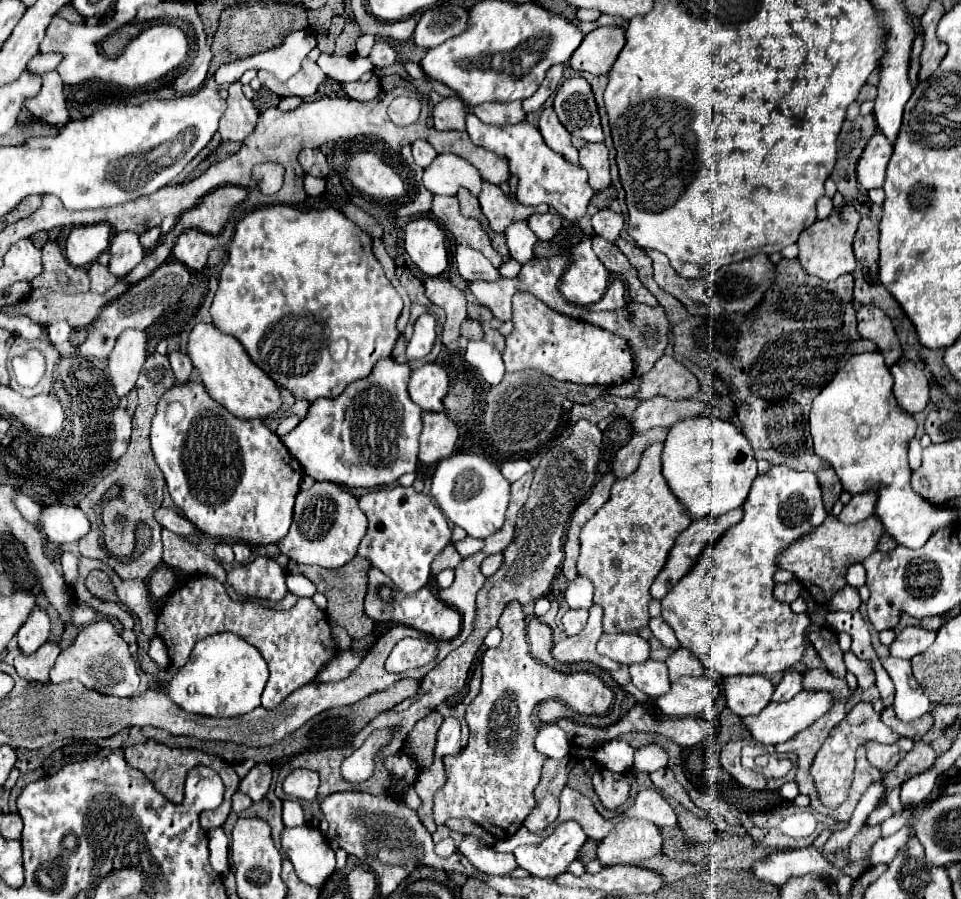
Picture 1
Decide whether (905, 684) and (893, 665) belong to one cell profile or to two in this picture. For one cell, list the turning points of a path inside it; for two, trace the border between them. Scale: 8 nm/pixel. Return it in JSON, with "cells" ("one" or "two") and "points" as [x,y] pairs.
{"cells":"one","points":[[900,674]]}

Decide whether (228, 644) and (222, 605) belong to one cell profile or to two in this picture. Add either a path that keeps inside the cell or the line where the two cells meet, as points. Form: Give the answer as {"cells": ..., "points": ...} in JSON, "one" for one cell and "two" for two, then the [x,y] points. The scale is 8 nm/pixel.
{"cells":"two","points":[[179,670],[188,662],[198,641],[218,633],[228,632],[236,634],[239,638],[256,647],[267,661],[269,679],[261,696],[261,706]]}

